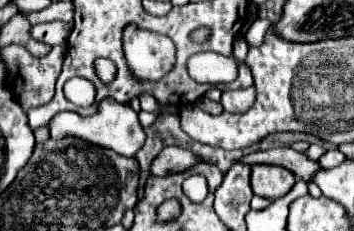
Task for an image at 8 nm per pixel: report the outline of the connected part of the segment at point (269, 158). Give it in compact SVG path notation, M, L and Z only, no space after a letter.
M285 146L241 156L239 162L249 162L249 166L253 166L253 164L277 164L277 166L283 166L283 168L291 170L297 178L303 178L307 182L311 182L313 172L319 170L317 162L313 162L305 154L301 154L293 148L285 148Z

